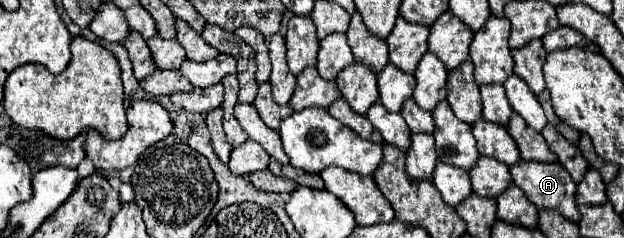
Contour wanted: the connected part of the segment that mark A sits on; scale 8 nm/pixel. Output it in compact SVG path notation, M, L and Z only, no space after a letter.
M519 160L509 170L511 170L511 176L513 176L513 182L525 192L525 196L537 208L555 210L561 216L565 216L567 220L571 220L571 222L577 222L581 218L581 214L577 210L577 204L575 204L575 186L577 184L571 180L569 172L559 162L545 164L545 162L525 162L525 160Z

